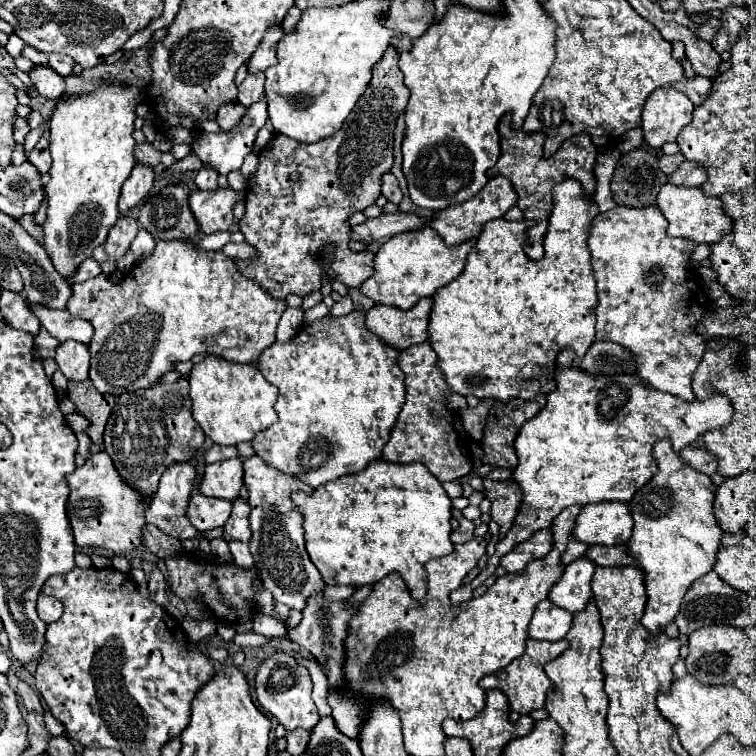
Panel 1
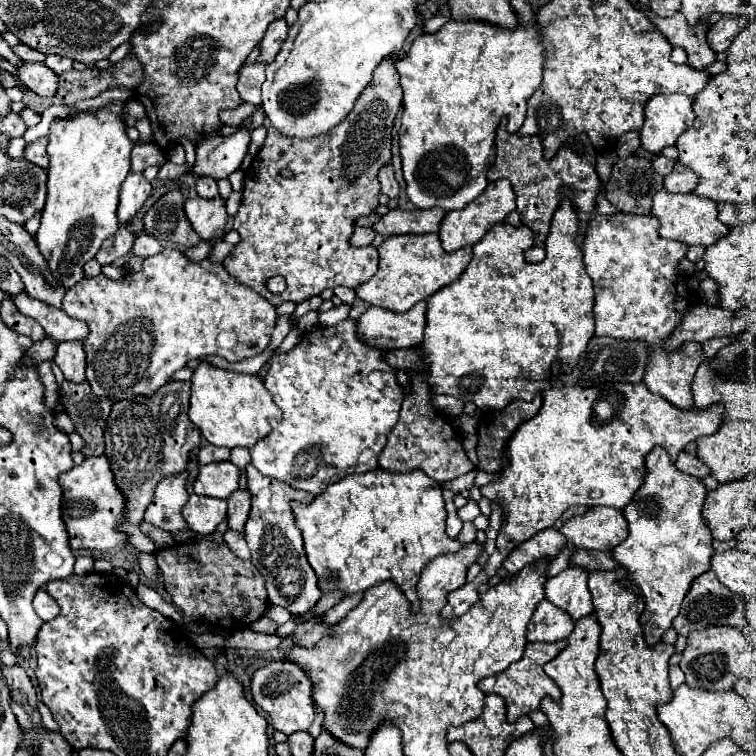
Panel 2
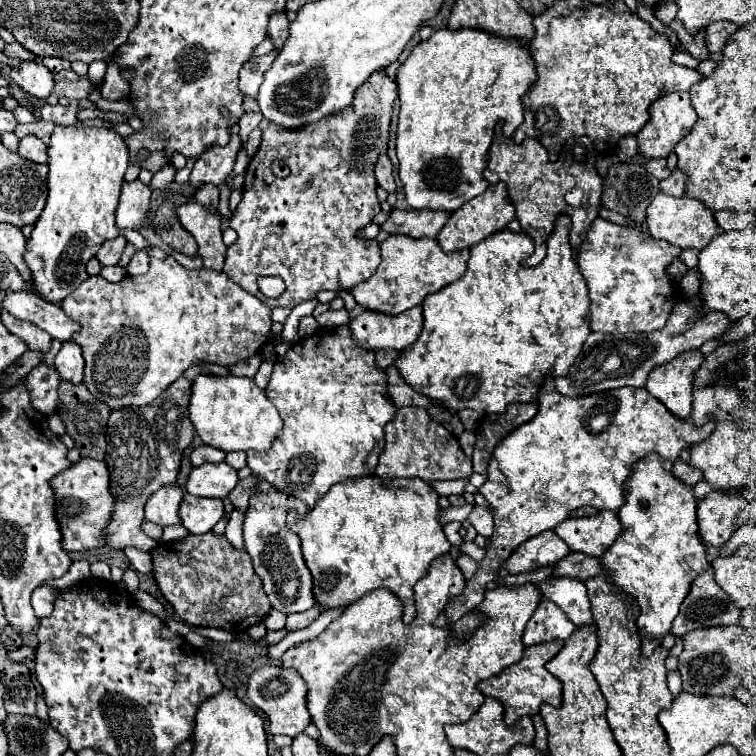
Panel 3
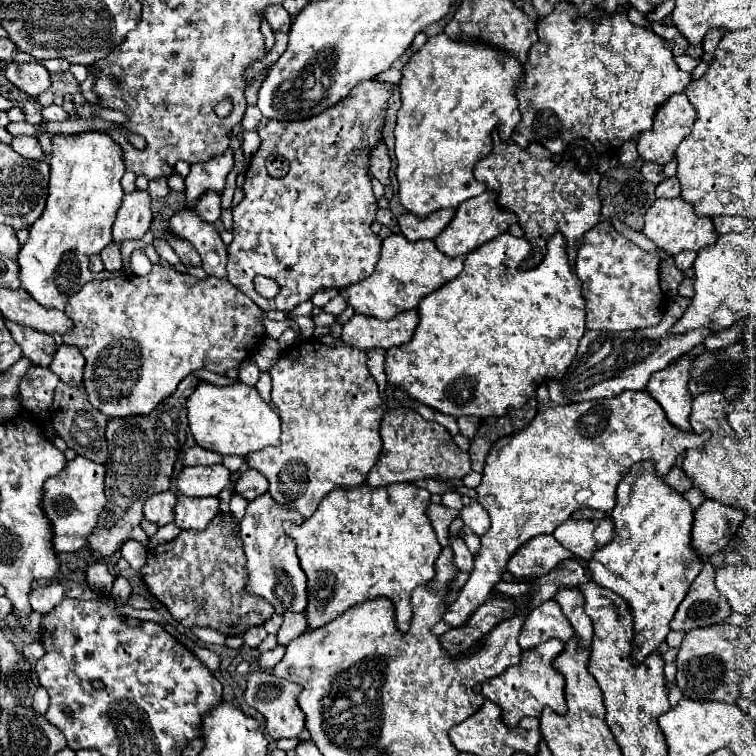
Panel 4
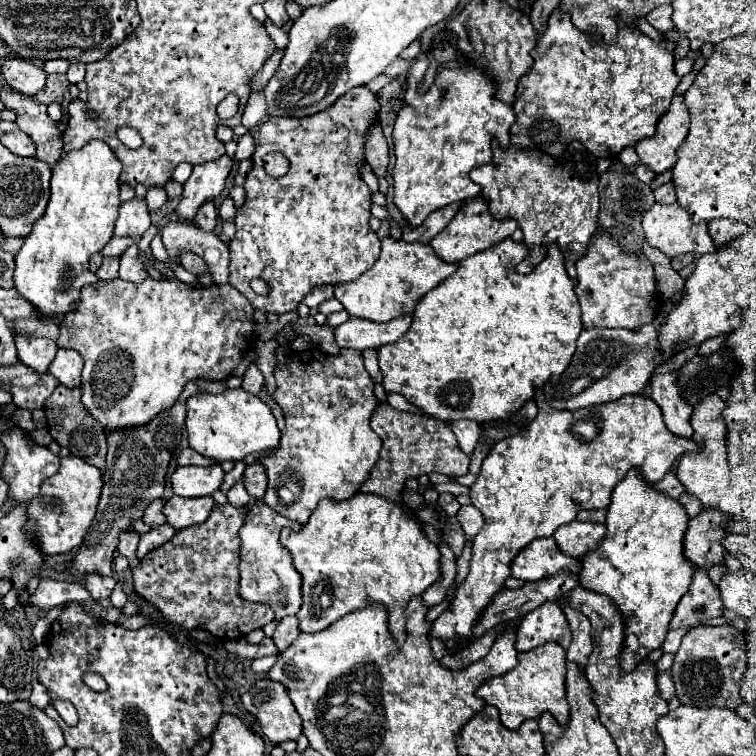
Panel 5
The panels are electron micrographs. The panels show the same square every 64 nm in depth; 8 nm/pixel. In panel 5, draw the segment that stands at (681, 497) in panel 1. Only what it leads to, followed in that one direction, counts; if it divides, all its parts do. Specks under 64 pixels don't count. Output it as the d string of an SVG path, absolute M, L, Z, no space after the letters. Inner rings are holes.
M628 472L628 476L620 480L612 492L612 504L608 506L604 526L604 540L598 544L596 550L580 558L582 570L578 574L578 582L582 588L590 592L608 596L620 610L624 618L626 636L618 660L624 672L632 672L652 650L662 646L668 634L668 624L672 620L674 608L680 602L680 598L688 592L692 574L696 572L696 568L692 568L692 564L688 564L688 560L684 560L682 556L682 540L688 528L688 516L676 500L656 492L650 484L644 484L644 480L640 480L640 472Z

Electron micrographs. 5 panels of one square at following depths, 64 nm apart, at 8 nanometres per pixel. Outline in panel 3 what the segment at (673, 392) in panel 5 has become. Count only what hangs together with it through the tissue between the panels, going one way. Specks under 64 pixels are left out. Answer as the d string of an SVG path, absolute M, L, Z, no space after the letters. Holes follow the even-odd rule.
M700 350L684 352L684 356L676 356L676 360L670 360L664 368L656 368L656 372L648 376L646 390L680 420L690 418L692 372L696 372L700 360L704 360Z

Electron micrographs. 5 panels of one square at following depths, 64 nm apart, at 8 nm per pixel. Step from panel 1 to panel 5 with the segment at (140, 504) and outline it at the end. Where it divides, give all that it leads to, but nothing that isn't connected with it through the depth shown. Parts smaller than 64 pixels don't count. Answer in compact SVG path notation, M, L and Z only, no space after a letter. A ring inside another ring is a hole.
M76 456L60 458L58 472L42 484L38 496L34 496L26 508L28 520L24 524L24 532L32 536L32 542L46 556L78 548L96 514L100 490L102 490L100 470L92 468L90 464L86 464Z

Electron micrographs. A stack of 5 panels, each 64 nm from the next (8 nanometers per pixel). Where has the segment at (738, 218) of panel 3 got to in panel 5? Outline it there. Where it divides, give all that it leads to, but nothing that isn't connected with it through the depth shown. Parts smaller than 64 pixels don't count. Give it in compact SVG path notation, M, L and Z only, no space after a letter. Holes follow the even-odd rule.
M712 220L712 222L708 222L708 232L710 232L716 248L722 248L730 240L746 234L746 230L748 230L746 224L736 224L732 220Z

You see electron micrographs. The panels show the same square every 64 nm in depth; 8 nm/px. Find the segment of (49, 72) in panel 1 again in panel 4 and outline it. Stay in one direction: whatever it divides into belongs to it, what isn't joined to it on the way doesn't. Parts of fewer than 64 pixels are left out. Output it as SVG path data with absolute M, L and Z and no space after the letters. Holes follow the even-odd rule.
M10 62L4 70L4 76L24 94L36 98L42 92L48 90L50 84L50 74L40 62Z

